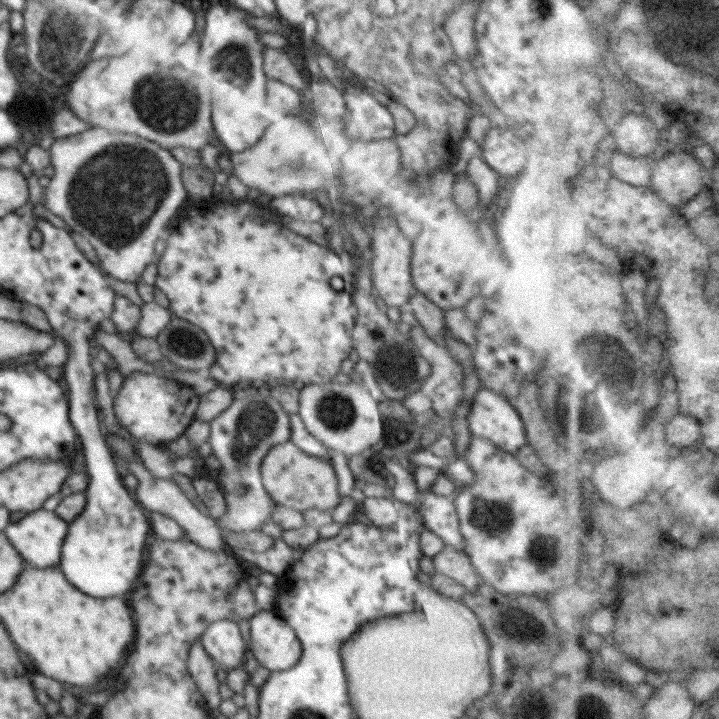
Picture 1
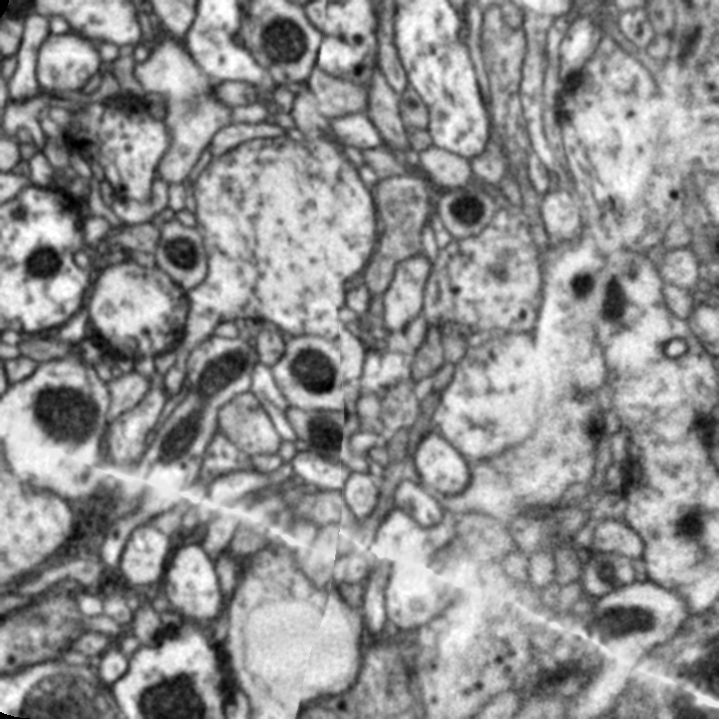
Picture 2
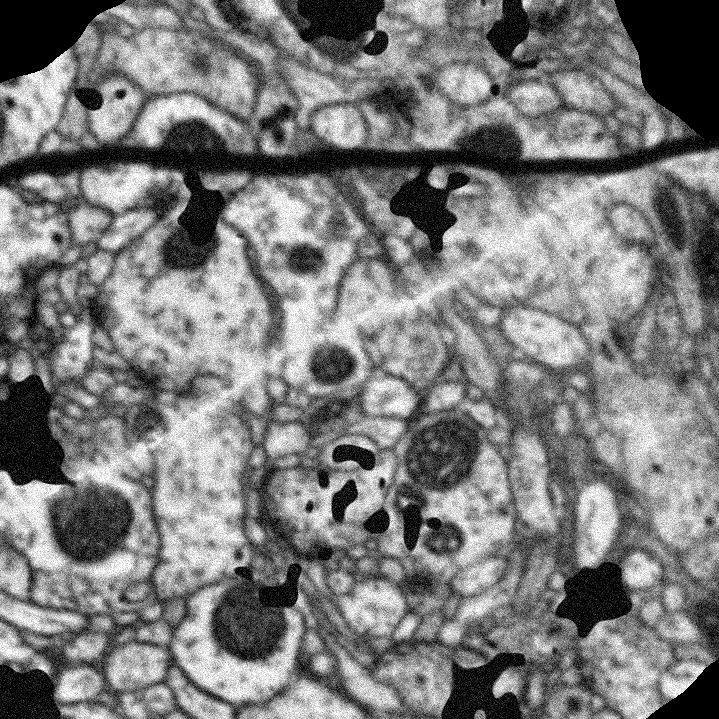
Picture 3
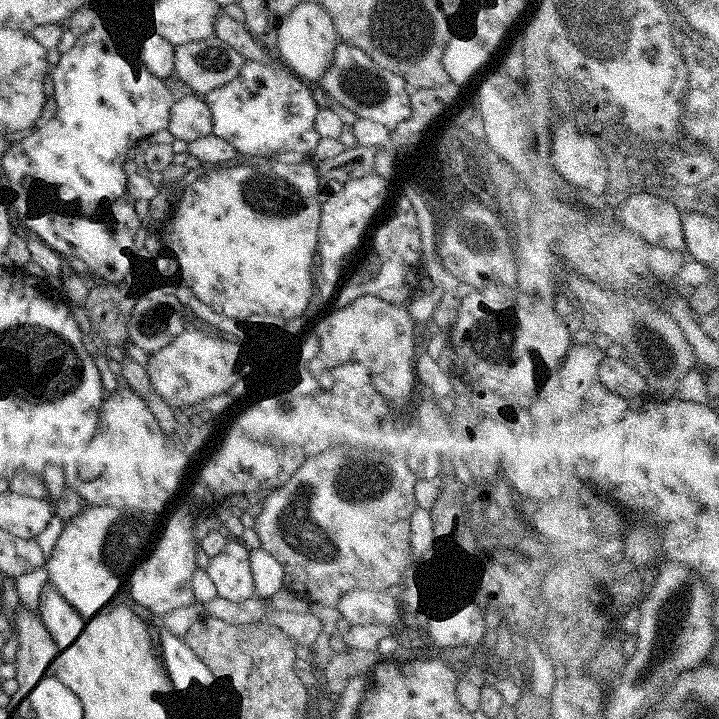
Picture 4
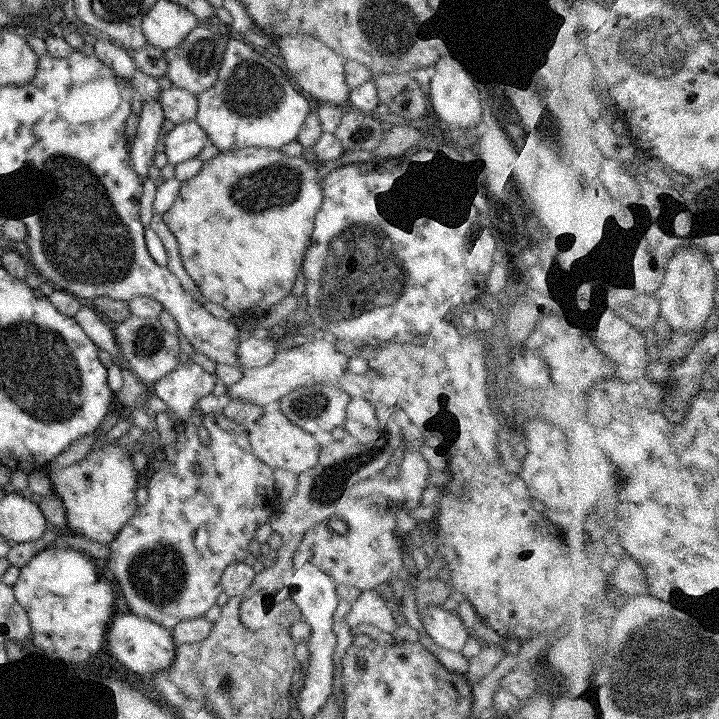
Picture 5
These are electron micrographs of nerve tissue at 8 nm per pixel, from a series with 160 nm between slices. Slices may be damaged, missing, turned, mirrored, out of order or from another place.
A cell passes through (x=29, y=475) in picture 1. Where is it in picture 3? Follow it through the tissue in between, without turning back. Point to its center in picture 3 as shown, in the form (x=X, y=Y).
(x=131, y=666)

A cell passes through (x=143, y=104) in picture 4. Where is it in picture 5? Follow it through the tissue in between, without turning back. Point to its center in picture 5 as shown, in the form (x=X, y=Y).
(x=56, y=149)

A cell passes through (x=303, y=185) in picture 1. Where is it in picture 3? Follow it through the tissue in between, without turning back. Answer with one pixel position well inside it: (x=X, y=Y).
(x=88, y=223)

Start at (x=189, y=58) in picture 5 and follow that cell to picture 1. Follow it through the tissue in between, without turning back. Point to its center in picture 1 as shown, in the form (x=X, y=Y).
(x=116, y=183)

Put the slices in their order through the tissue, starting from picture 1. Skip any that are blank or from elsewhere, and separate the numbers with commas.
1, 2, 3, 4, 5

